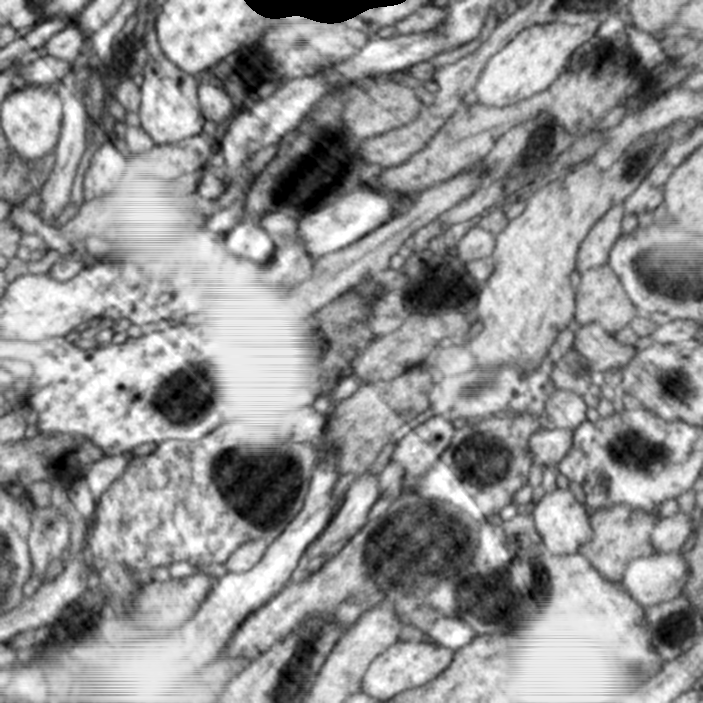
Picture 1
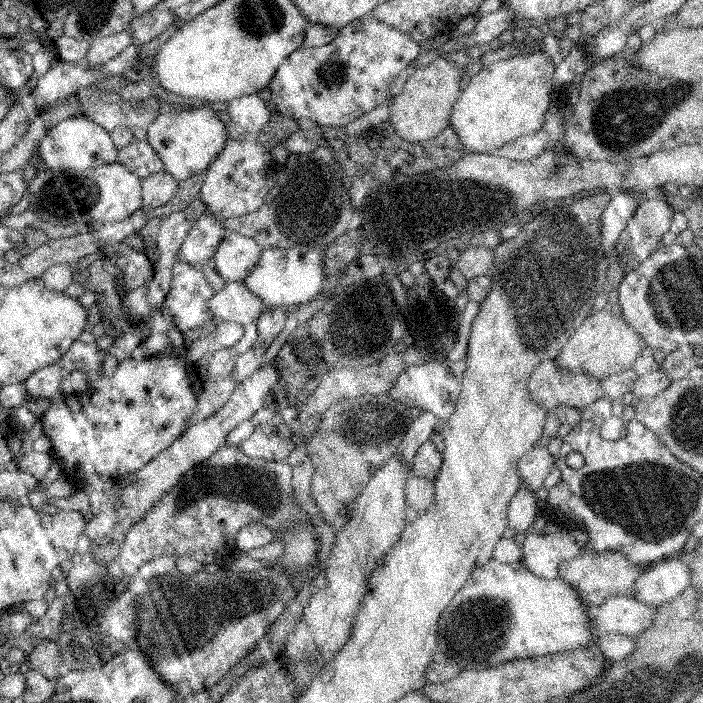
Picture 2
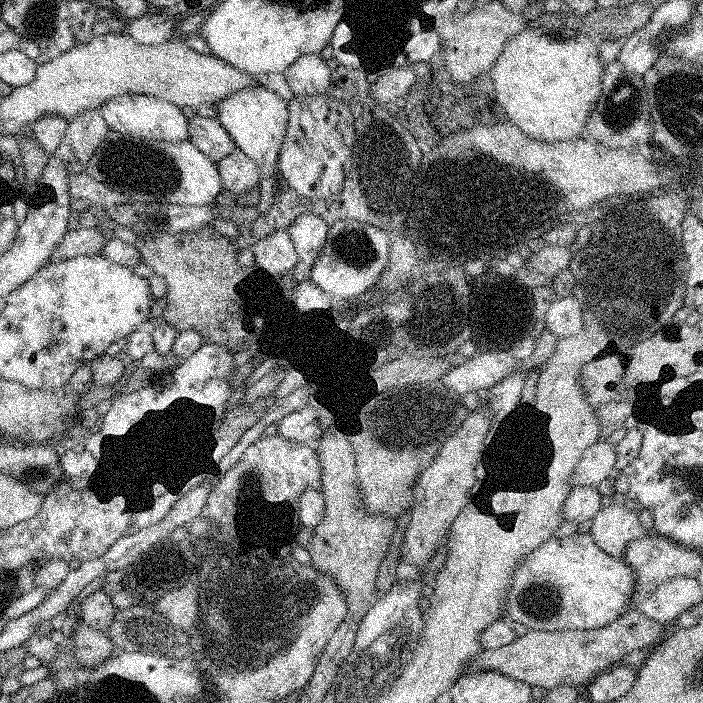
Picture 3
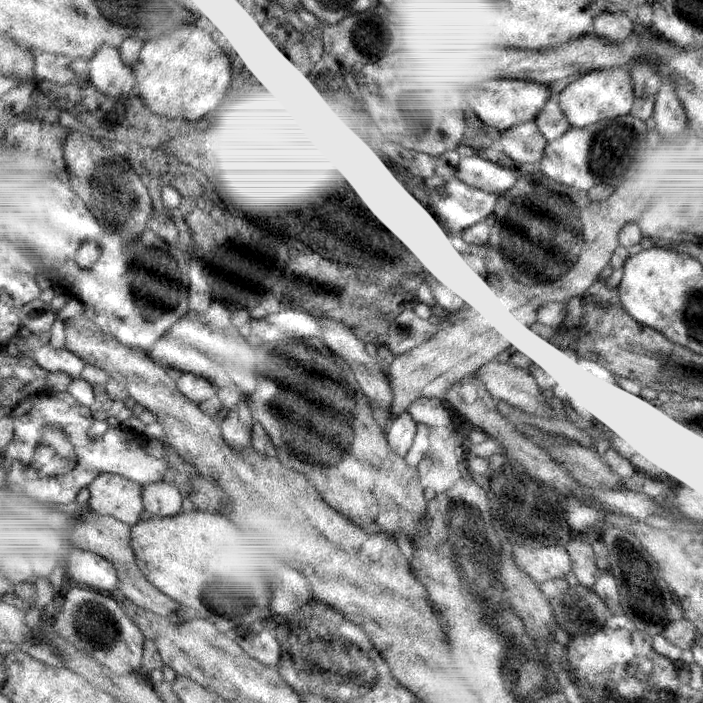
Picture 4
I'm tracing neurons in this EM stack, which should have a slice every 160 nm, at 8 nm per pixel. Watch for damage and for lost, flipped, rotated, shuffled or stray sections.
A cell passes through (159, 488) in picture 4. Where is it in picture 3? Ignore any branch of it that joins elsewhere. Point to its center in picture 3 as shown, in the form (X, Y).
(581, 504)

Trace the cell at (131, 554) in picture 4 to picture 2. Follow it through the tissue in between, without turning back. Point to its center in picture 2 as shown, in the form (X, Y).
(594, 576)

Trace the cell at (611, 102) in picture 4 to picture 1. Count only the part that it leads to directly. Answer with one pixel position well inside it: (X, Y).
(29, 121)

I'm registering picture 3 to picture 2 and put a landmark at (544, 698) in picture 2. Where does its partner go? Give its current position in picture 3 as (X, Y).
(618, 670)

